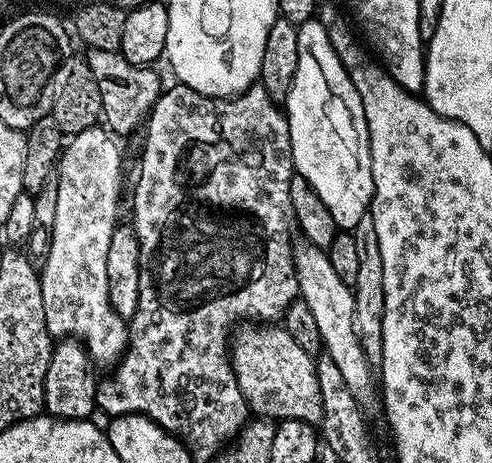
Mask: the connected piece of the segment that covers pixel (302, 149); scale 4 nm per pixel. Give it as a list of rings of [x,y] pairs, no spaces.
[[[319,19],[298,25],[297,34],[297,74],[293,76],[293,86],[285,101],[285,115],[291,139],[291,163],[294,175],[305,178],[309,186],[325,202],[325,210],[333,214],[336,229],[353,230],[361,218],[369,214],[371,199],[375,196],[373,186],[373,166],[369,130],[365,122],[365,110],[361,106],[361,94],[347,73],[347,67],[337,58],[333,42]]]

